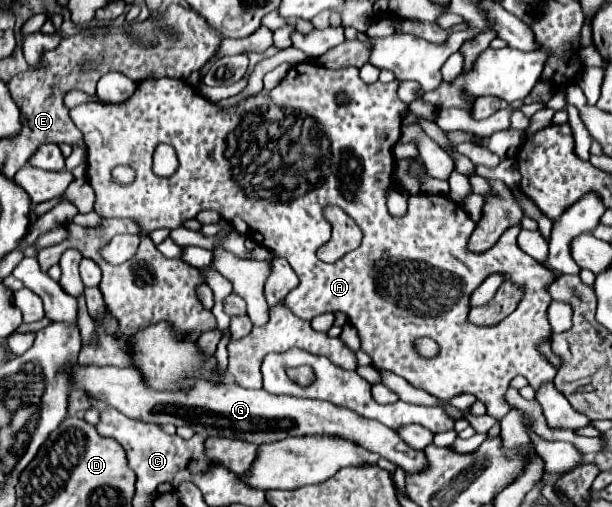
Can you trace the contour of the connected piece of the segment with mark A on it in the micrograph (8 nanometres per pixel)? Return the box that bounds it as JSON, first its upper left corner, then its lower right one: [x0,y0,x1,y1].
[71,61,557,421]

